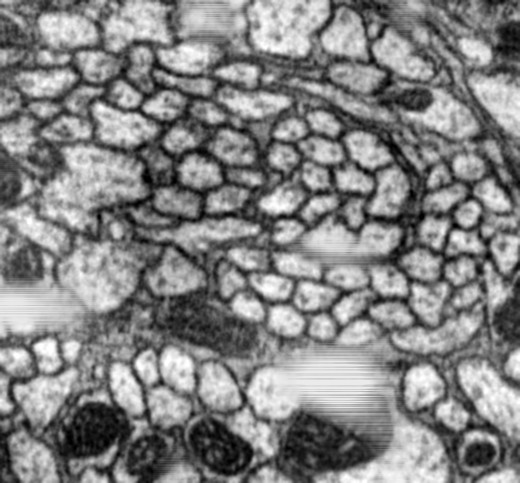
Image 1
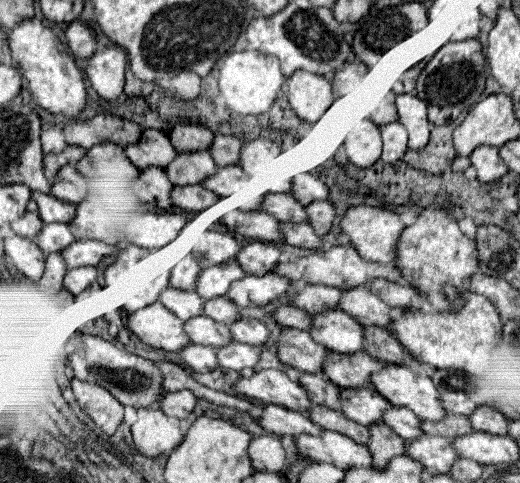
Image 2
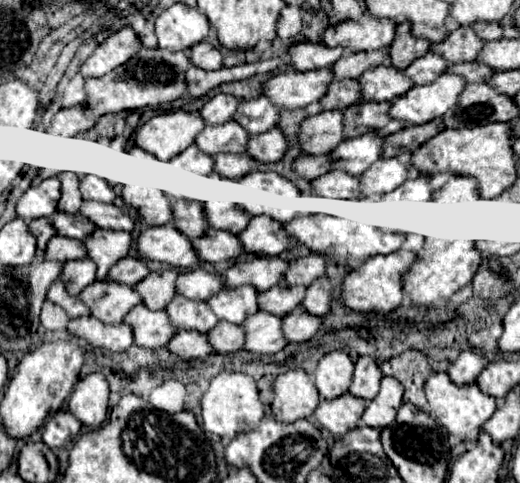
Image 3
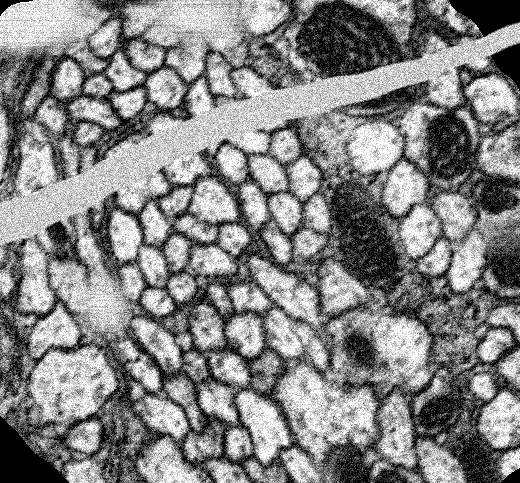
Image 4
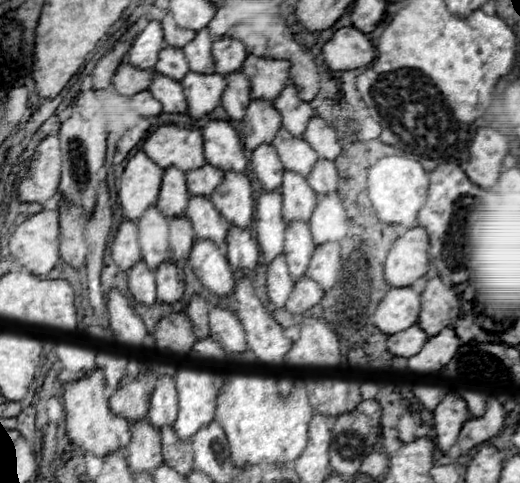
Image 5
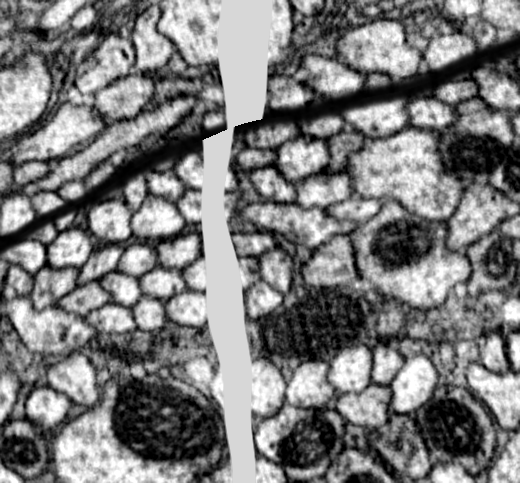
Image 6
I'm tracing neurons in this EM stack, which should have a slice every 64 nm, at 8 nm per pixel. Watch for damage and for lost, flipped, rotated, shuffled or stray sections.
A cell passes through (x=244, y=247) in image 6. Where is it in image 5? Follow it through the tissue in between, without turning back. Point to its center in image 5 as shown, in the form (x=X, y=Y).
(x=280, y=285)

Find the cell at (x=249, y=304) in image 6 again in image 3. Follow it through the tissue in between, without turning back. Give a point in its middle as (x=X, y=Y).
(x=297, y=327)

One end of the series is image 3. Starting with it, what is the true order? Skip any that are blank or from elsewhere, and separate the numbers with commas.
3, 2, 5, 1, 4, 6

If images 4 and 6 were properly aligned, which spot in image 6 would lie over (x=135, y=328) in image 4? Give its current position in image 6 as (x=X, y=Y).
(x=217, y=116)

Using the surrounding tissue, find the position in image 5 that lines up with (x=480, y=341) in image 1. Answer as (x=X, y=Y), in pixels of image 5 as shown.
(x=290, y=7)

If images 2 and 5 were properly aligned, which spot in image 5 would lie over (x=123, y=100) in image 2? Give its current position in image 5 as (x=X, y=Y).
(x=328, y=75)

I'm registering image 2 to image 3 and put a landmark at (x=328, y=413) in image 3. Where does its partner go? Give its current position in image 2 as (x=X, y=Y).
(x=341, y=84)

